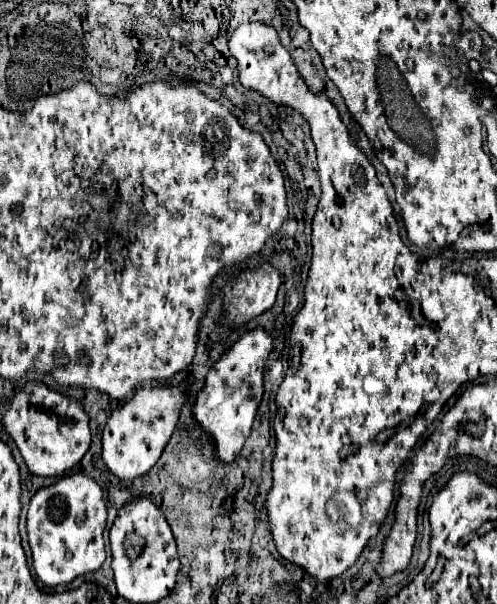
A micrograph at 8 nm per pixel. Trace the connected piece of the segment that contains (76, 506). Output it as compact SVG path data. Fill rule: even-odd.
M71 473L55 485L39 489L29 505L27 531L33 551L33 567L45 585L71 583L75 577L97 571L105 561L103 529L107 507L101 487L85 473Z

